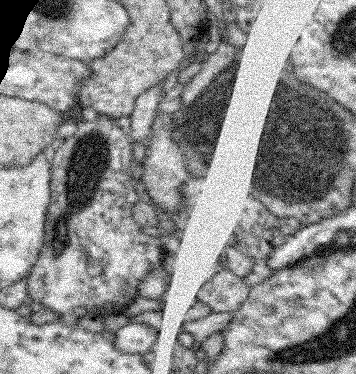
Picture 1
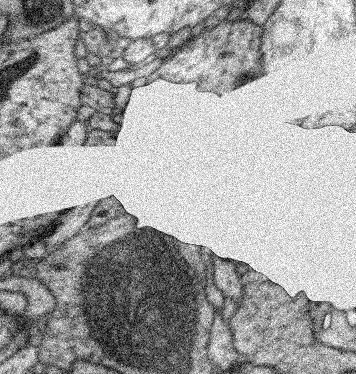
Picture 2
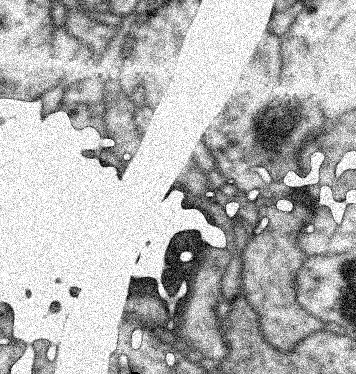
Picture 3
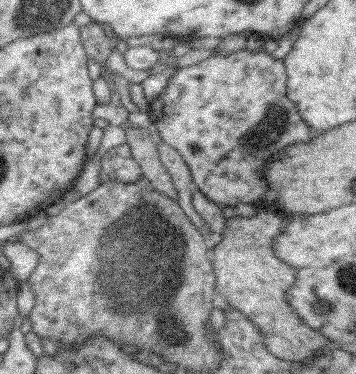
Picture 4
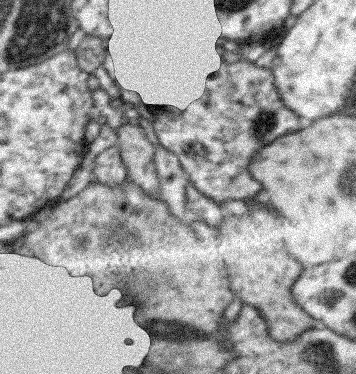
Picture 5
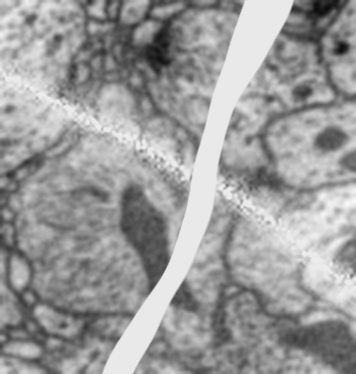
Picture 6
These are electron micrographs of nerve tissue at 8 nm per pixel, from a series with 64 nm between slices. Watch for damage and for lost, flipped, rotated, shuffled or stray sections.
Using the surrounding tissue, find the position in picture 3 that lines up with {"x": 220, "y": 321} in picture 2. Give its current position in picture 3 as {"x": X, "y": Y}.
{"x": 241, "y": 248}

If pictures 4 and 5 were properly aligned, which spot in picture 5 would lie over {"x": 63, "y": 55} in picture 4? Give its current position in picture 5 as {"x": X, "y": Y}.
{"x": 60, "y": 74}

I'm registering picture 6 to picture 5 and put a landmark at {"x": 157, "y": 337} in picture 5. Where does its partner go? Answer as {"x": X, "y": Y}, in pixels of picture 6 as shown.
{"x": 184, "y": 306}

